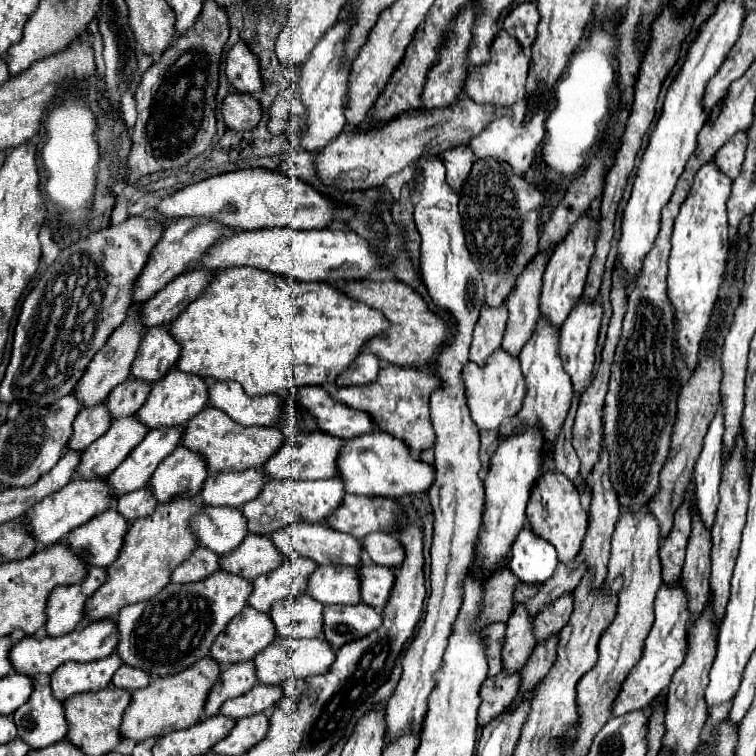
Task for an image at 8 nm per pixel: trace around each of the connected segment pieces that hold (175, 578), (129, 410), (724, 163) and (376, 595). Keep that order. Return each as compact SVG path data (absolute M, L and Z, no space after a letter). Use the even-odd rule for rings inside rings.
M196 548L194 554L184 560L174 572L172 572L172 578L170 582L176 582L176 584L186 584L186 582L198 582L198 580L204 580L208 578L210 574L214 574L218 570L218 556L210 550L210 548Z
M130 376L126 382L118 384L108 396L108 410L110 410L112 418L134 414L136 408L140 408L140 404L144 404L144 400L148 398L148 392L152 390L150 386L152 386L152 382L136 380L134 376Z
M736 132L736 136L732 136L732 140L728 140L720 152L716 152L716 164L718 168L728 176L728 178L736 178L740 174L742 162L744 162L744 154L746 154L746 132Z
M360 564L360 582L362 582L362 600L378 608L378 612L384 610L384 604L388 602L388 596L392 592L392 582L396 582L394 572L386 566L378 564Z

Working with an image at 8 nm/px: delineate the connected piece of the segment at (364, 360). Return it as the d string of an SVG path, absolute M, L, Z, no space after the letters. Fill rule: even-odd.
M364 348L362 354L348 366L348 370L344 370L336 378L336 384L338 386L370 384L372 380L376 380L378 372L380 372L380 360L376 356L372 356L372 352L368 352L368 348Z

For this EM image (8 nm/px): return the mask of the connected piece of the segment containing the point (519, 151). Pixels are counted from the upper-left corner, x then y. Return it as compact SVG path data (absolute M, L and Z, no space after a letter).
M540 100L540 104L536 106L534 114L528 118L528 122L522 122L522 124L514 126L512 116L504 116L504 118L494 120L488 128L484 128L476 138L470 140L474 156L476 158L494 156L496 160L504 160L504 162L512 164L516 174L524 174L530 168L530 164L532 164L534 156L536 156L536 150L538 150L538 146L540 146L540 142L544 138L544 132L546 132L544 130L544 122L548 118L548 112L550 112L548 100Z

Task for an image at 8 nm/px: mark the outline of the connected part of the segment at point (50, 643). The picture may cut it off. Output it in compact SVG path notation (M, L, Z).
M94 620L88 626L68 632L64 636L52 638L52 636L26 636L18 640L10 652L10 662L16 668L16 672L26 676L38 676L38 674L52 674L60 664L64 662L92 662L96 658L110 656L116 650L116 620Z

